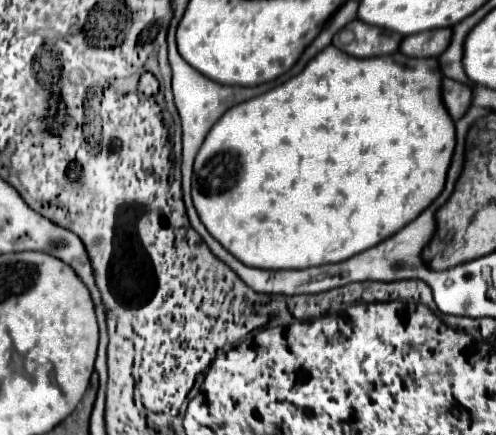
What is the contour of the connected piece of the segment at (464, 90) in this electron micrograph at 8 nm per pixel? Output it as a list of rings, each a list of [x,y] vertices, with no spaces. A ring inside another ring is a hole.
[[[444,78],[442,98],[444,98],[444,104],[446,104],[452,120],[460,120],[472,104],[472,86]]]

